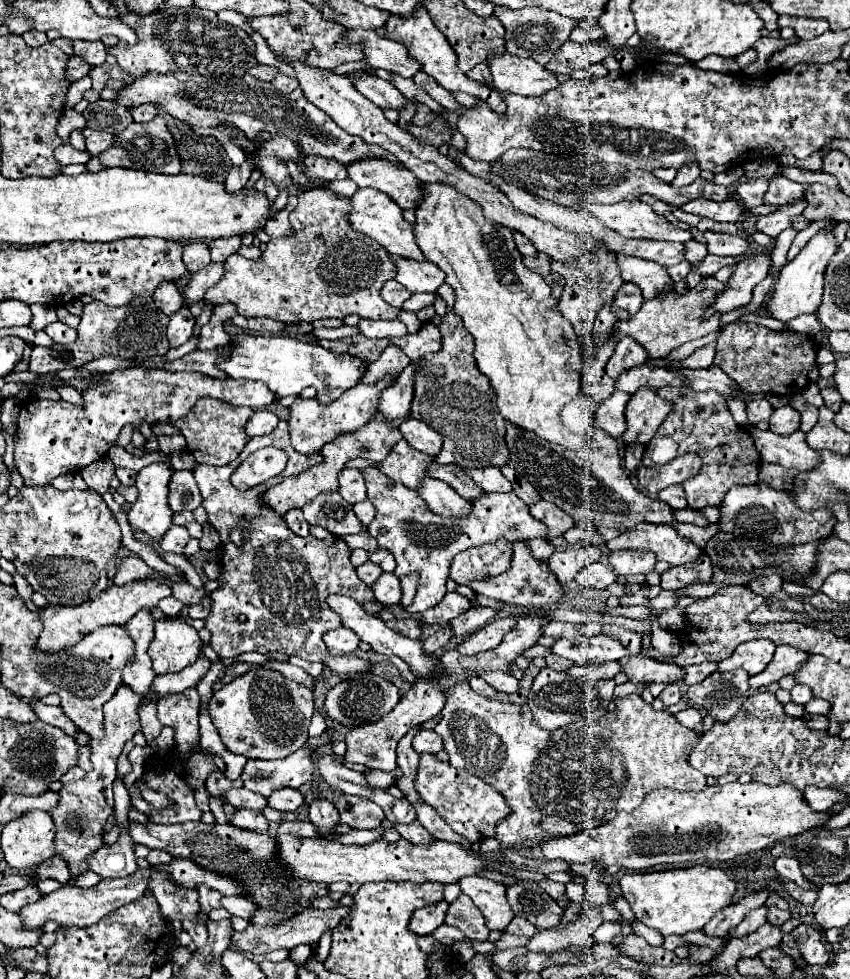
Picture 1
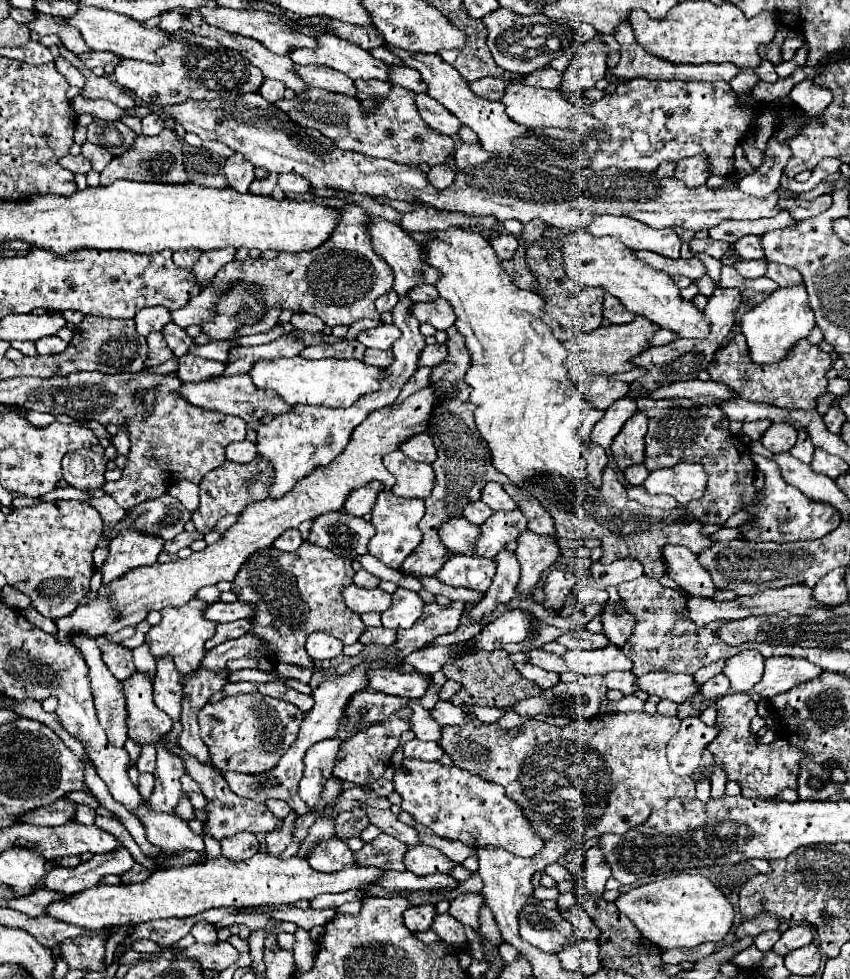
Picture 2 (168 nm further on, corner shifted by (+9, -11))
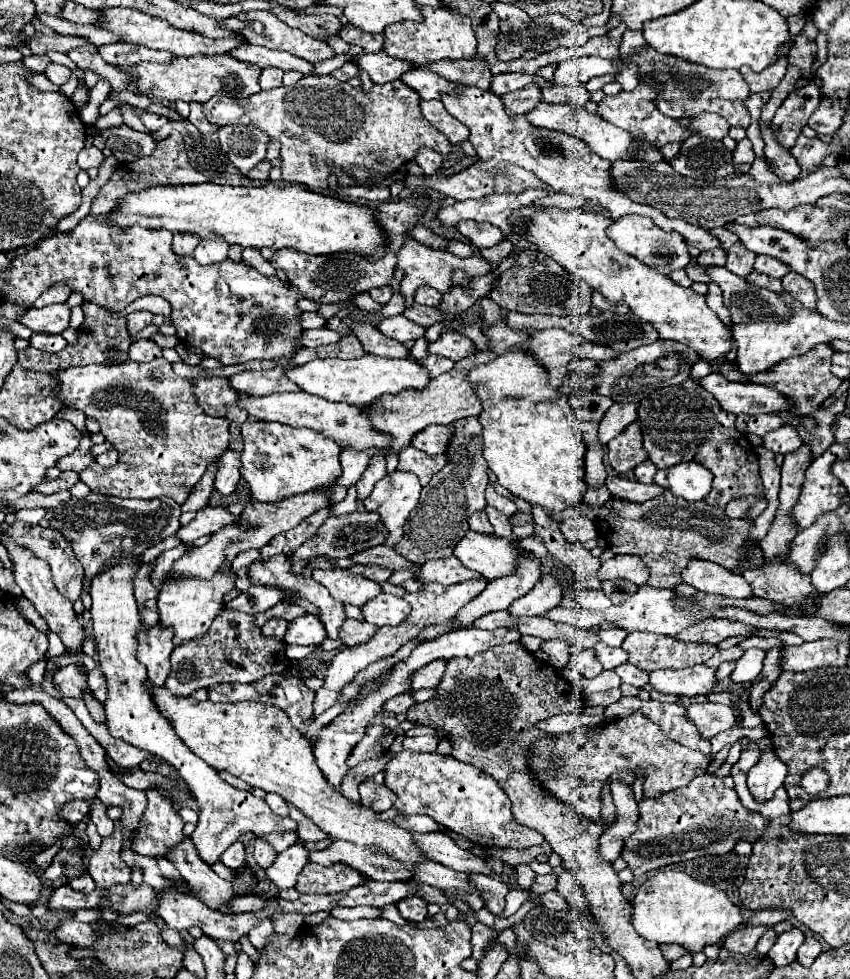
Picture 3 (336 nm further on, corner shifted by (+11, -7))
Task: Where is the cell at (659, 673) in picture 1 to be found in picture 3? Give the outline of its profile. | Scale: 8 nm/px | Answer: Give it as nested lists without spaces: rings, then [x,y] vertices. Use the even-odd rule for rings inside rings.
[[[690,666],[684,670],[654,670],[650,674],[650,684],[662,694],[674,696],[698,696],[710,694],[716,686],[714,668]]]

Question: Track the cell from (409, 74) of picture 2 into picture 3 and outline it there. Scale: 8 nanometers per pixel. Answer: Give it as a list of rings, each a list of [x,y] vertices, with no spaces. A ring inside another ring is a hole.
[[[412,68],[400,80],[404,84],[408,84],[412,90],[416,90],[422,100],[440,98],[442,92],[456,96],[456,86],[452,82],[448,82],[446,78],[430,72],[428,68]]]

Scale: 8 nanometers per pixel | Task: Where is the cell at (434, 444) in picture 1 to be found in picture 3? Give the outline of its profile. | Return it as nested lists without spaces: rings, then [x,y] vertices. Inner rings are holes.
[[[428,426],[412,438],[412,446],[430,456],[438,456],[444,454],[450,434],[452,434],[452,426]]]

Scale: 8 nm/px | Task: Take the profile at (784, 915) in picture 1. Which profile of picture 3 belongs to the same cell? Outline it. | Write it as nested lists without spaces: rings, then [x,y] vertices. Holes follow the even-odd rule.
[[[770,928],[760,940],[758,940],[758,944],[756,944],[756,952],[760,952],[760,954],[766,954],[772,946],[774,946],[774,942],[776,942],[776,938],[778,938],[778,934]]]

